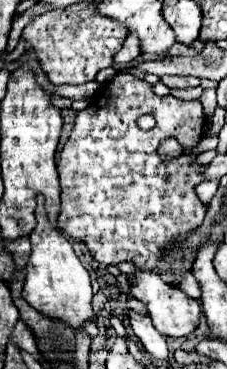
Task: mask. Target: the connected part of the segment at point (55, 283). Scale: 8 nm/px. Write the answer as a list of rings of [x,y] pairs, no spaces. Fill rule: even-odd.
[[[37,196],[37,226],[31,232],[31,254],[25,266],[25,282],[23,282],[23,298],[29,306],[33,306],[37,312],[43,312],[45,316],[63,320],[71,328],[81,328],[87,322],[95,320],[95,312],[91,308],[91,282],[89,272],[83,268],[81,260],[73,252],[71,242],[49,222],[45,208],[43,208],[43,196]],[[43,296],[43,298],[33,298]]]

